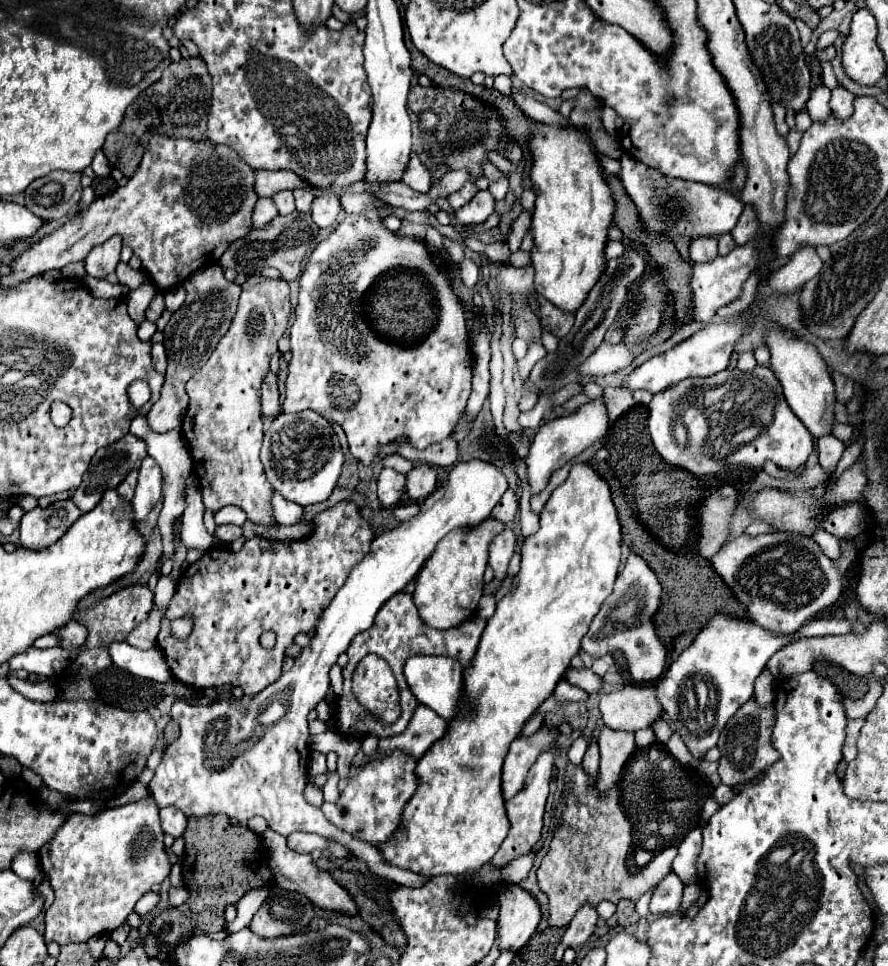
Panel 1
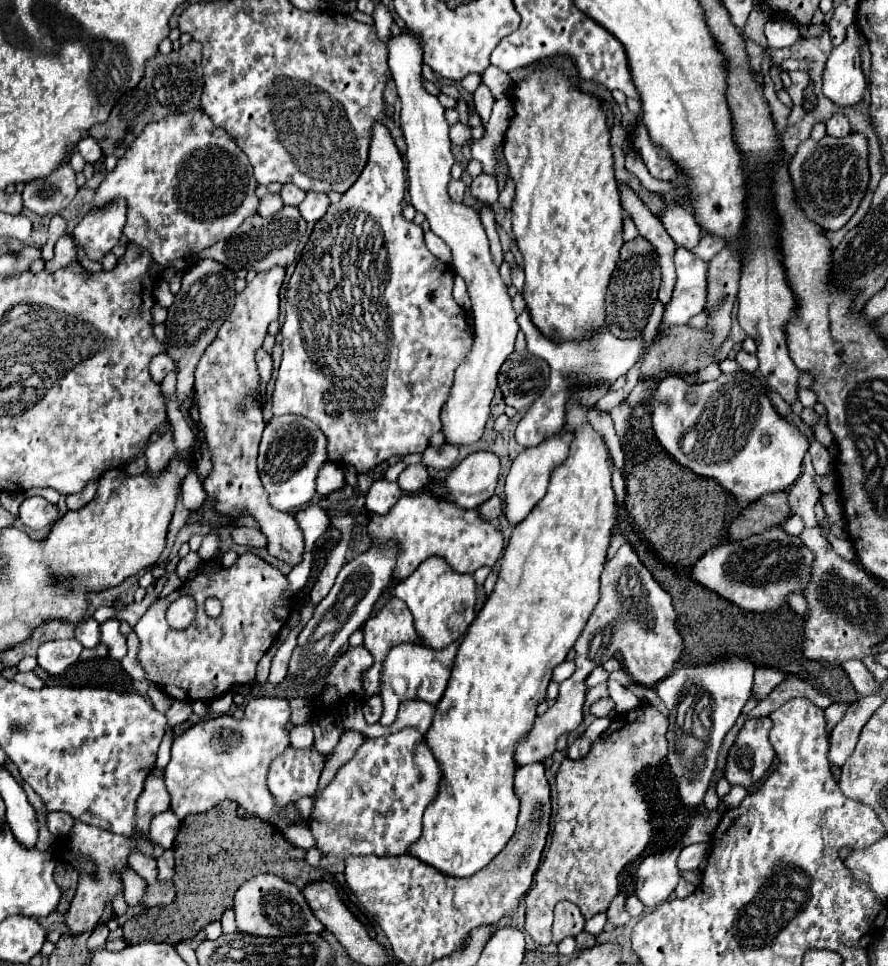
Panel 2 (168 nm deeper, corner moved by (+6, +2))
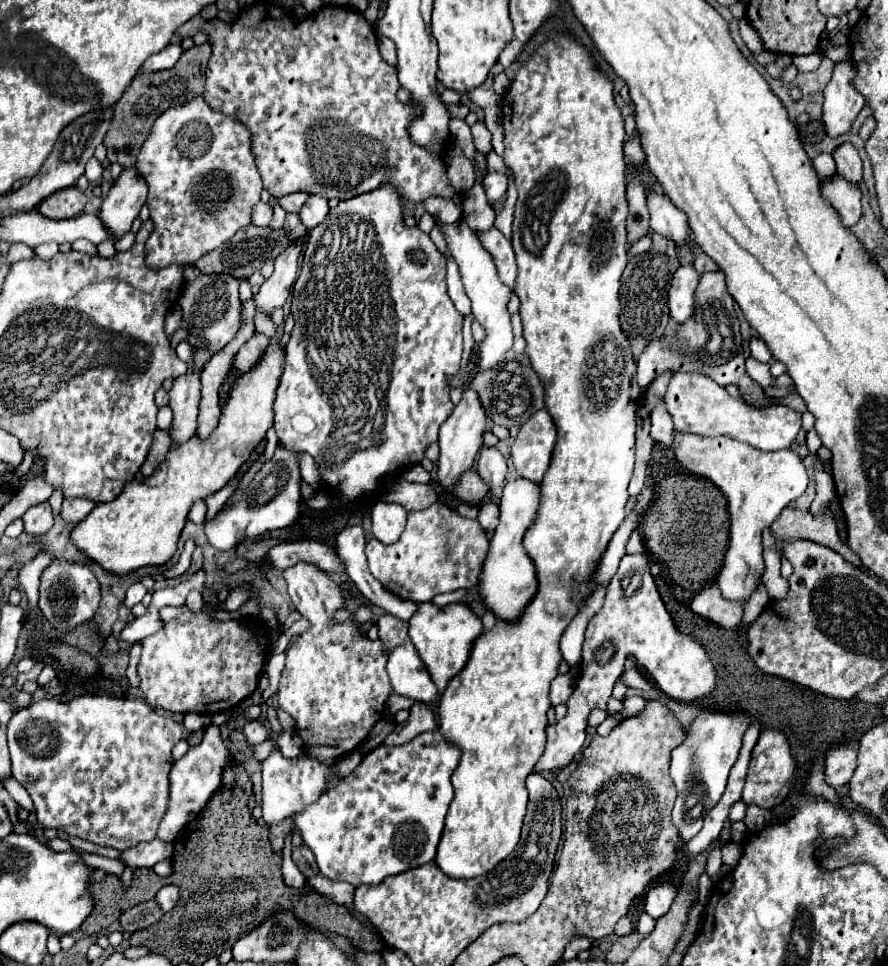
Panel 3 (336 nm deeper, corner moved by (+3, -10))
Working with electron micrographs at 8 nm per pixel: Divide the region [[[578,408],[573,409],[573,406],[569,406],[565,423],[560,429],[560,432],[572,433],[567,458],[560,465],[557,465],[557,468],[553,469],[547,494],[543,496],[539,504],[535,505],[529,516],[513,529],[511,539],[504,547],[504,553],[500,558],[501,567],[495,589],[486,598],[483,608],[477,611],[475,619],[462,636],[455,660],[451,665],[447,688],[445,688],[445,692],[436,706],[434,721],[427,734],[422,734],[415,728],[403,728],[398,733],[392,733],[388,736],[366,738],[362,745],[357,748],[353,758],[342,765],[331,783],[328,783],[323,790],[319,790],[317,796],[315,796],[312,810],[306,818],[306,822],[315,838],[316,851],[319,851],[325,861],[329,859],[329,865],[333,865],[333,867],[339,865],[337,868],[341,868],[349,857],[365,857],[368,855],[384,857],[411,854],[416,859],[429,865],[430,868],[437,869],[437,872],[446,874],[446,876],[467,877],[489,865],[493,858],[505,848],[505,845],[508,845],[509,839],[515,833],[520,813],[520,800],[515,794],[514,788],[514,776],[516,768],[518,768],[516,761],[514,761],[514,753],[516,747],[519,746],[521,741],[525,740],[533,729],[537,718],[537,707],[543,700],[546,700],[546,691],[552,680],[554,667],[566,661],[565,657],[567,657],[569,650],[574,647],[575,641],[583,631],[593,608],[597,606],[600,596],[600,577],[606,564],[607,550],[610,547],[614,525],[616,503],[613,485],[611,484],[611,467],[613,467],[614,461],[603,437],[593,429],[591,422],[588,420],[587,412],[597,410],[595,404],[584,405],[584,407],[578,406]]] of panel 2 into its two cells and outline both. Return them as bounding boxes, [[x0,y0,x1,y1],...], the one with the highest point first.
[[408,404,615,877],[306,728,443,867]]

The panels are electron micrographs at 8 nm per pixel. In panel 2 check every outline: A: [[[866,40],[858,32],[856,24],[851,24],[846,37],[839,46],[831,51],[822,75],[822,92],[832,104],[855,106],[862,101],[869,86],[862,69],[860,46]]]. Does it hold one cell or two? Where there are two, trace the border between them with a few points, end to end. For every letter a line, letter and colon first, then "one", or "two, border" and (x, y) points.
A: one

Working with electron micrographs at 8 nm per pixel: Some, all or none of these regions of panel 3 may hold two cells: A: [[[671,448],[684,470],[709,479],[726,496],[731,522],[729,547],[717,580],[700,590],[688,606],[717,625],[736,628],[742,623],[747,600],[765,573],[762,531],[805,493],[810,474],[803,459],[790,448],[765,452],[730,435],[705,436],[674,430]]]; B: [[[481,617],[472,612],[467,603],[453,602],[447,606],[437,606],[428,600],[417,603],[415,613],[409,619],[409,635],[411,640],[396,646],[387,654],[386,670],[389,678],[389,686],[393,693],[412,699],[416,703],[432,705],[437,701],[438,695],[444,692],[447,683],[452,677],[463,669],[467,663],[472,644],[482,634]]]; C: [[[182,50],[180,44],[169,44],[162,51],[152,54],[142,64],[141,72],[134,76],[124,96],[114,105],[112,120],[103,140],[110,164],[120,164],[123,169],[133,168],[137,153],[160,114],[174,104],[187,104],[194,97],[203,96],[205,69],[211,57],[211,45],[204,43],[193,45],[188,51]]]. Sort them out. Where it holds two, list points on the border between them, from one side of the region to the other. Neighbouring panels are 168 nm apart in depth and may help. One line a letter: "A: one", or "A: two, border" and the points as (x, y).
A: two, border (717, 581), (719, 590), (728, 598), (746, 600)
B: two, border (411, 640), (417, 655), (427, 668), (431, 679), (440, 692)
C: two, border (182, 51), (179, 58), (170, 68), (154, 71), (141, 70)

